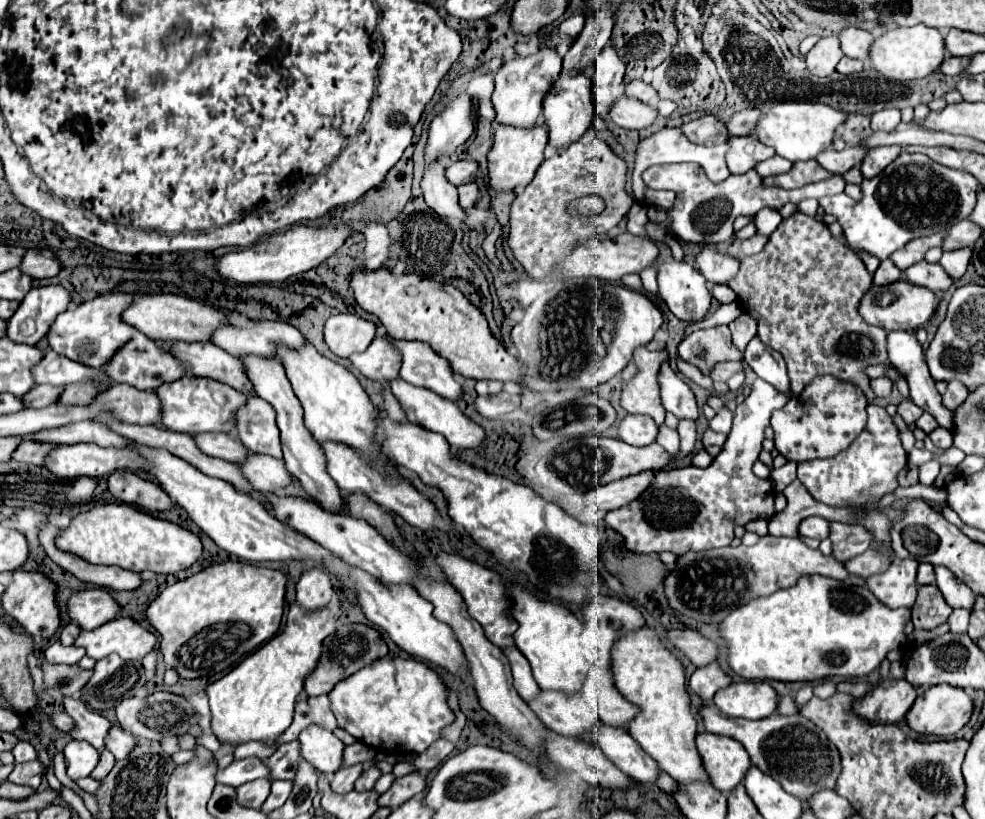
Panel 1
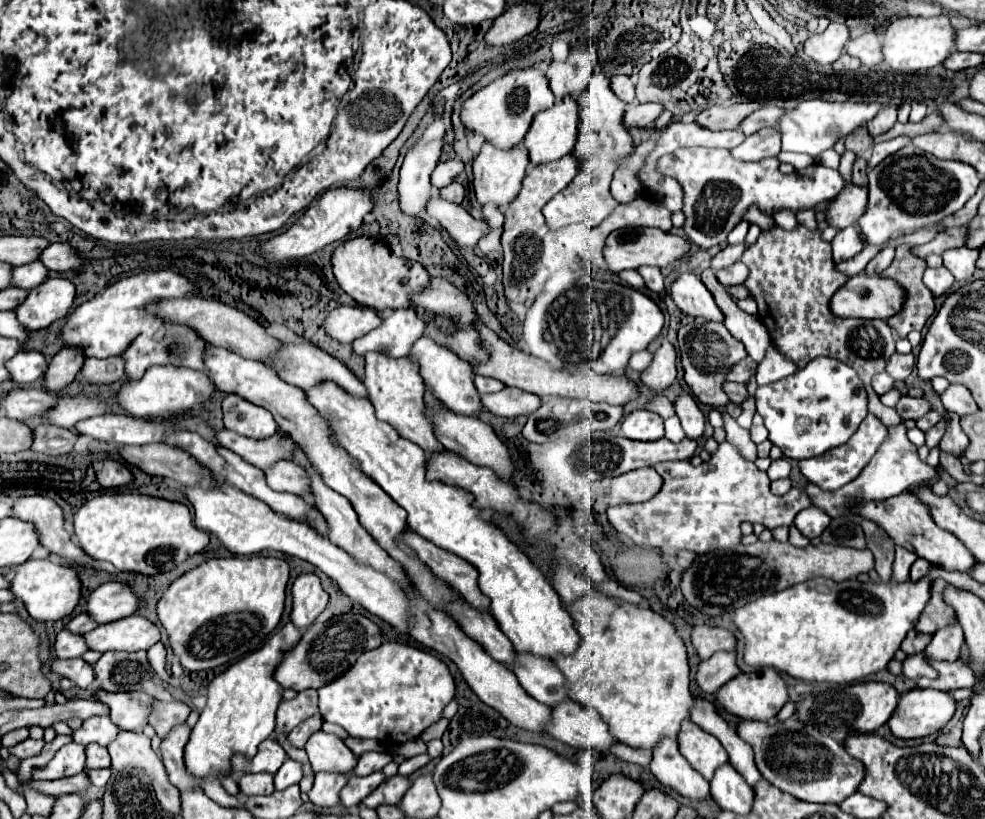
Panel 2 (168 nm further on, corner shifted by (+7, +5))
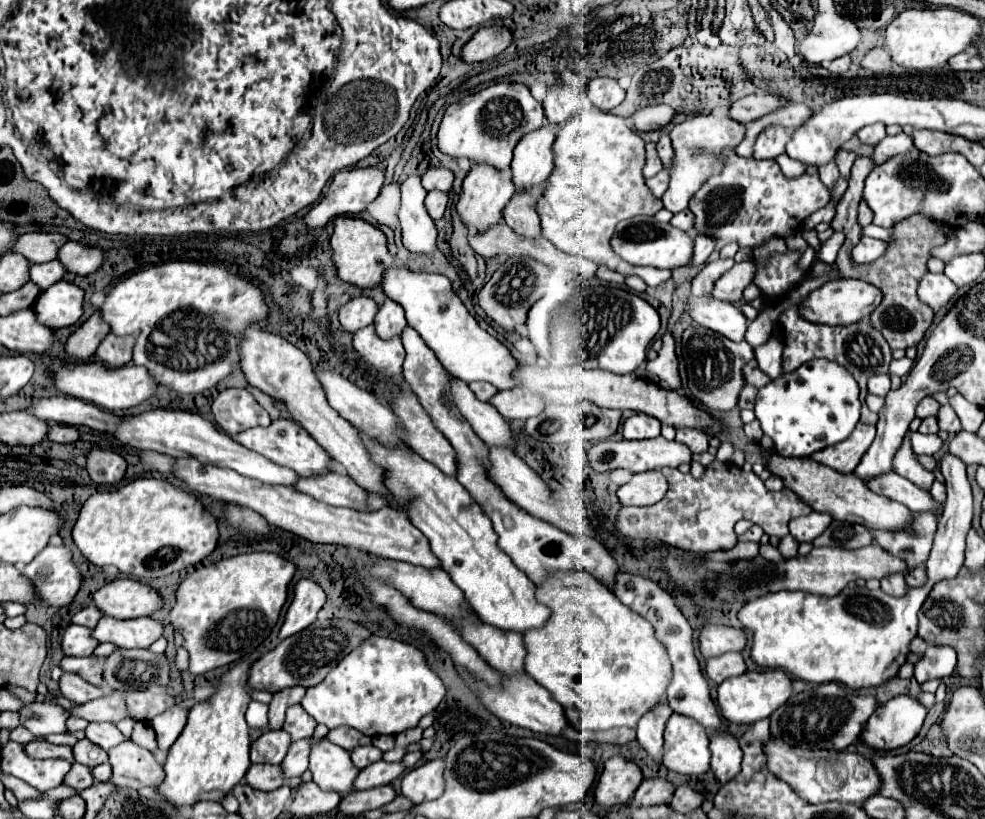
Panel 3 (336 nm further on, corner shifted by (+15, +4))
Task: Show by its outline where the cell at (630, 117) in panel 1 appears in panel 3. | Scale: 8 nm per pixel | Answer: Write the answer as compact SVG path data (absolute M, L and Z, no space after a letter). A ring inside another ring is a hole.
M653 105L653 107L639 109L633 115L633 125L637 131L645 131L645 133L661 131L663 127L667 127L675 121L675 115L677 115L677 111L671 109L669 105Z

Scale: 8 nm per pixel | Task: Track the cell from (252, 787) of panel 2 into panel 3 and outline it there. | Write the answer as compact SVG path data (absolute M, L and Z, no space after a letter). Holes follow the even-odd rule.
M255 763L247 769L245 779L251 787L261 789L261 791L273 791L285 785L283 769L281 765L269 765L269 763Z

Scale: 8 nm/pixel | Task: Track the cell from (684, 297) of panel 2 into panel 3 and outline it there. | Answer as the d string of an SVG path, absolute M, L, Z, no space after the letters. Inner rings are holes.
M689 297L687 307L689 307L691 317L699 325L717 331L735 343L745 339L747 319L745 319L745 315L741 315L741 309L737 309L733 303L717 301L713 297L709 297L709 299L691 299Z

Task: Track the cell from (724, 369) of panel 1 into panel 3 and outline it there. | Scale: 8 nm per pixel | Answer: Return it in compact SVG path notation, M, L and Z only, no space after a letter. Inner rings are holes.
M751 359L747 365L745 365L745 379L747 379L747 383L749 385L753 385L753 387L765 387L769 381L771 381L771 377L769 375L765 375L761 369L759 369L759 365L757 365L757 361L755 359Z

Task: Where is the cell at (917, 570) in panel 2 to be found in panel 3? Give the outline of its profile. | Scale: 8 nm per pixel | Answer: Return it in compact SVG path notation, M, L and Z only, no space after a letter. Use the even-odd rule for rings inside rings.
M919 565L915 569L911 569L907 575L905 575L905 581L909 587L923 587L927 583L927 577L925 577L925 569Z

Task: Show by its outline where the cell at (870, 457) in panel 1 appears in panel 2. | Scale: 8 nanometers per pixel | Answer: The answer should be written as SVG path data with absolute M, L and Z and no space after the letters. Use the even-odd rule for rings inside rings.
M869 412L869 414L865 416L865 420L861 422L861 426L857 428L857 432L849 438L849 442L845 442L845 444L841 444L841 446L825 452L825 454L821 454L821 456L817 456L817 458L801 460L801 462L799 462L799 470L801 470L801 474L803 474L811 484L819 486L819 488L825 490L825 492L833 492L833 490L849 484L851 480L855 480L855 478L861 474L861 470L869 464L869 460L871 460L873 454L879 450L879 446L887 440L887 434L889 434L889 430L881 424L881 420L879 420L875 414Z

